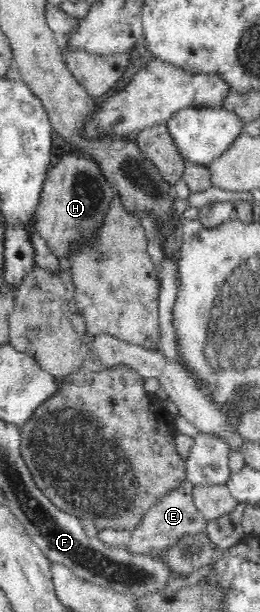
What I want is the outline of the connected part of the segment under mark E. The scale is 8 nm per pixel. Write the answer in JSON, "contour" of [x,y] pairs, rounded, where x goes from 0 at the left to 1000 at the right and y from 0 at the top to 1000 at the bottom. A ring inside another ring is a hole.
{"contour":[[[719,783],[631,799],[577,824],[538,856],[504,863],[512,873],[485,895],[508,899],[508,904],[615,902],[662,889],[715,887],[746,873],[785,873],[800,850],[765,837],[742,804],[746,791]]]}

